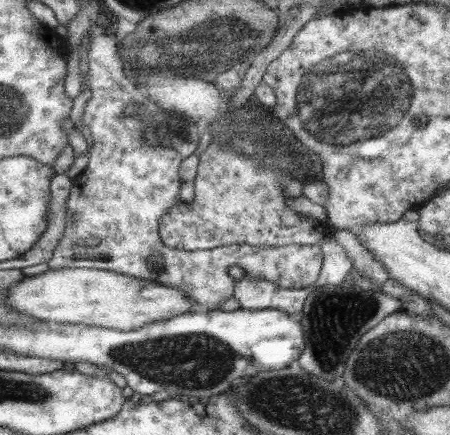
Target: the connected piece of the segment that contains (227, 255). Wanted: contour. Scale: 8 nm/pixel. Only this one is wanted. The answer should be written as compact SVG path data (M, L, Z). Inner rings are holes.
M95 26L91 44L90 82L93 96L85 107L84 124L90 128L94 138L93 147L89 149L90 161L81 176L75 178L75 186L68 202L69 222L66 235L55 250L49 266L53 270L73 268L105 269L126 274L133 278L141 278L153 282L161 282L163 286L171 286L181 290L189 299L198 303L199 308L209 311L221 309L220 304L230 299L234 292L233 278L229 275L229 266L237 265L245 270L246 276L276 282L287 289L302 289L313 285L319 278L322 269L322 247L311 245L289 245L281 247L251 246L249 244L231 244L217 247L214 250L201 249L182 251L168 247L160 238L160 218L169 213L173 206L182 203L179 197L181 180L179 166L182 156L173 147L149 145L145 141L145 130L141 118L126 113L129 106L138 102L113 80L110 68L106 68L95 58L95 42L101 36L117 36L116 30L107 34L107 29Z

